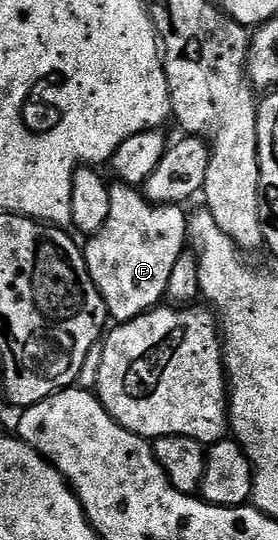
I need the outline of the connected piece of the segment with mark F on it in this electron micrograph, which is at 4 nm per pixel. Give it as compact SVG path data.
M114 184L110 188L111 211L107 215L107 223L103 228L84 242L83 252L87 271L99 291L103 295L103 303L107 307L109 317L114 322L130 321L139 315L158 308L166 300L167 283L171 283L171 271L175 263L179 263L179 255L186 252L189 222L186 210L180 205L154 205L146 199L140 188L132 185Z

